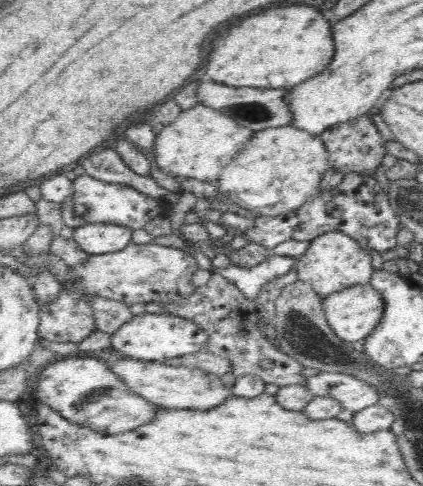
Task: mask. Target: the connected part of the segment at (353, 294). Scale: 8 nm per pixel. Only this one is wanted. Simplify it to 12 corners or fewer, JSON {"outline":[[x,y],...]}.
{"outline":[[368,283],[322,298],[330,328],[362,341],[384,315],[382,294]]}

